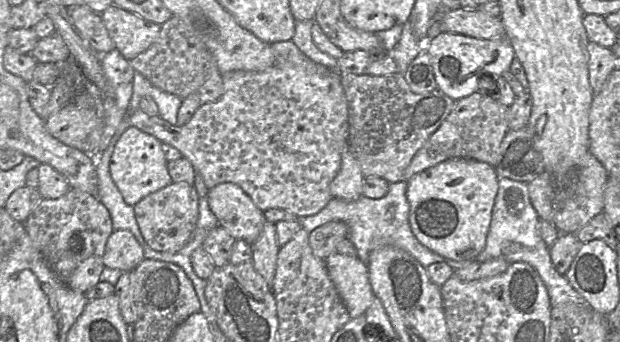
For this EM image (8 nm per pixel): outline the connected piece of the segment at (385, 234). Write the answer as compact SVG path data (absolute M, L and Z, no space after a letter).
M401 181L390 183L388 193L380 199L368 198L362 195L357 200L346 201L332 197L328 204L317 214L298 217L297 221L308 233L331 221L344 222L348 227L347 238L356 247L357 257L367 265L372 251L384 246L395 246L408 252L425 268L431 264L442 262L453 269L465 269L471 261L456 261L443 257L428 249L416 238L409 224L410 205L406 191L407 181Z

